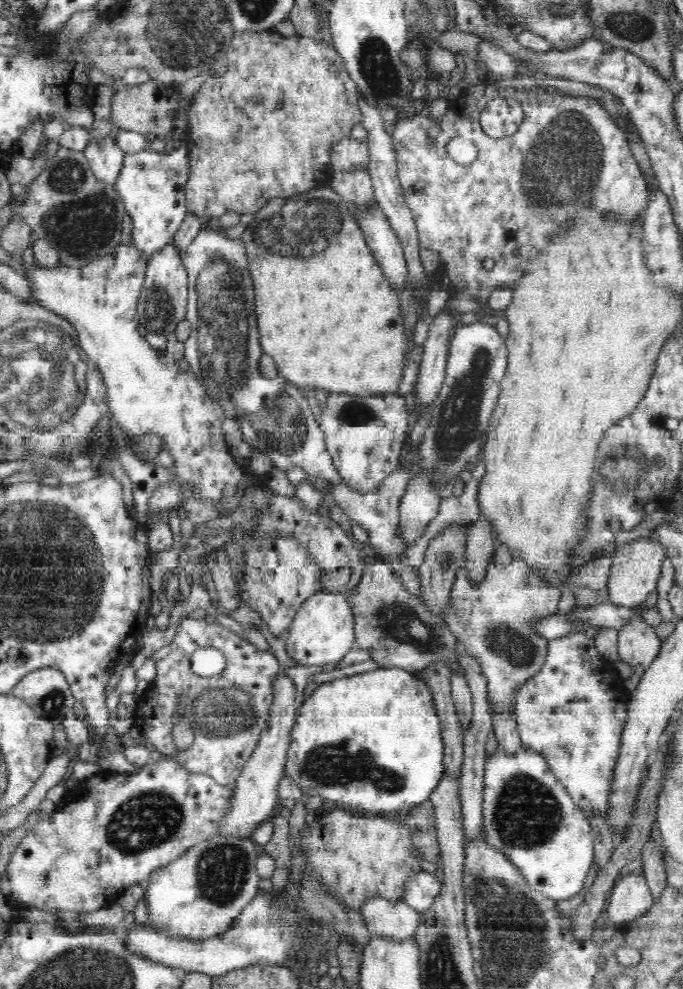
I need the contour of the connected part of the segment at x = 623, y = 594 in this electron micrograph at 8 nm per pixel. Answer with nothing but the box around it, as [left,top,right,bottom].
[606,537,666,609]

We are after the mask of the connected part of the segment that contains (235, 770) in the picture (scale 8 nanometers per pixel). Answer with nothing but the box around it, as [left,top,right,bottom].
[138,617,281,786]

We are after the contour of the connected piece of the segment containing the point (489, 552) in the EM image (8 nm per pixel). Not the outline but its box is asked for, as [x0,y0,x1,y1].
[465,515,494,582]

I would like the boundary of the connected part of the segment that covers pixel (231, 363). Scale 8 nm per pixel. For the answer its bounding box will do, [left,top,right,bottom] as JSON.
[183,230,341,483]

